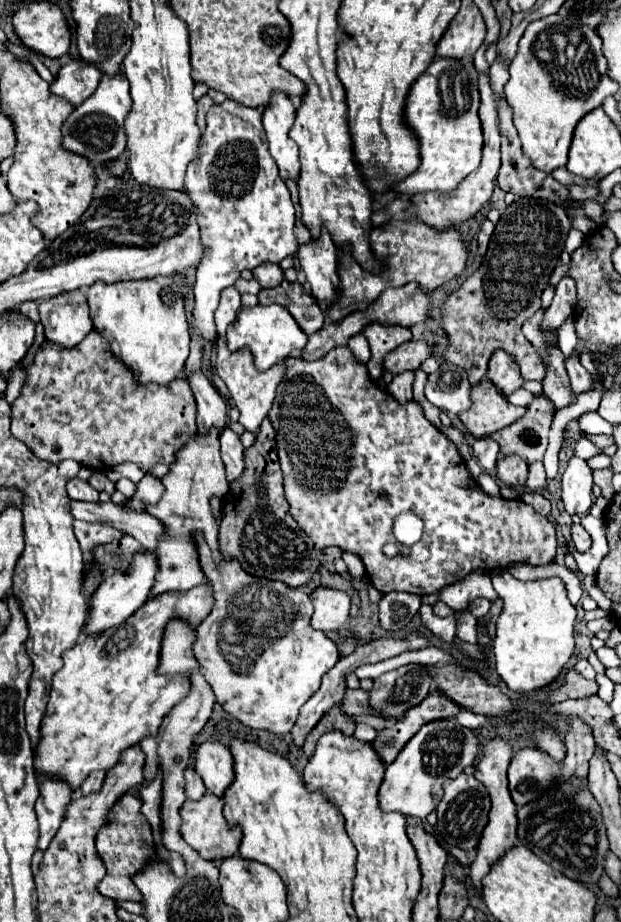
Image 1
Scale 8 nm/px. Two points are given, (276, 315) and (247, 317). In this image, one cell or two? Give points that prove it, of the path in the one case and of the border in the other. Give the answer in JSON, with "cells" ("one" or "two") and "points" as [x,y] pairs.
{"cells":"one","points":[[262,317]]}

